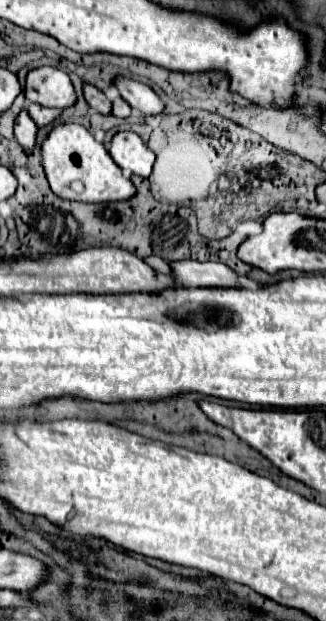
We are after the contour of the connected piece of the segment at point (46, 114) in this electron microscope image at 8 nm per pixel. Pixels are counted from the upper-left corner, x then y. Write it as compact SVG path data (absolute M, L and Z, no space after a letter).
M30 104L28 106L28 112L32 116L32 120L38 124L38 126L44 126L48 122L52 122L54 118L60 116L60 110L52 110L52 108L42 108L38 104Z

